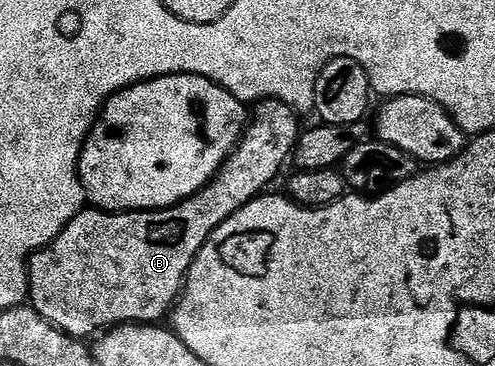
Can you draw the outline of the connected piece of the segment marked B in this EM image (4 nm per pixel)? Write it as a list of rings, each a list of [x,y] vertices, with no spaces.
[[[267,99],[253,110],[252,120],[247,124],[246,132],[242,135],[237,149],[231,153],[229,160],[222,166],[222,171],[217,173],[199,193],[193,193],[188,200],[180,202],[178,205],[170,205],[166,209],[147,209],[145,211],[127,211],[124,213],[111,213],[104,209],[95,209],[93,207],[83,208],[81,213],[77,213],[73,219],[62,228],[62,234],[55,241],[50,242],[44,249],[38,250],[28,261],[28,301],[38,314],[45,319],[49,325],[54,325],[62,332],[75,339],[86,339],[89,333],[97,334],[99,331],[109,330],[111,327],[119,325],[128,325],[131,323],[158,323],[163,319],[162,316],[169,314],[173,310],[180,294],[186,284],[187,276],[192,267],[192,263],[198,258],[198,252],[208,243],[208,239],[240,207],[244,207],[249,201],[254,200],[263,191],[269,190],[270,185],[278,177],[278,172],[282,169],[282,164],[291,160],[292,154],[298,148],[298,138],[300,128],[298,129],[299,114],[295,113],[290,106],[285,105],[283,101]]]

